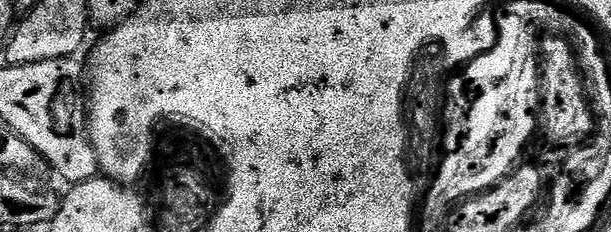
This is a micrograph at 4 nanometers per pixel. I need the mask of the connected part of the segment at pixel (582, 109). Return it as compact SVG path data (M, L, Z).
M548 35L541 44L541 128L547 131L547 136L552 145L571 146L582 136L592 135L593 108L589 103L588 93L585 91L585 80L577 63L574 48L561 36Z

